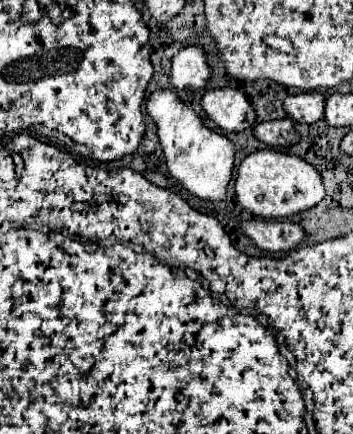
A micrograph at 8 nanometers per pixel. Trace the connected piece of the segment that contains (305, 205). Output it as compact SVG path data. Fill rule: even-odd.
M257 150L249 154L239 166L235 190L239 204L247 212L261 218L287 218L313 208L325 198L325 188L319 172L303 158L283 154L277 150ZM275 212L291 212L291 214L275 214Z

